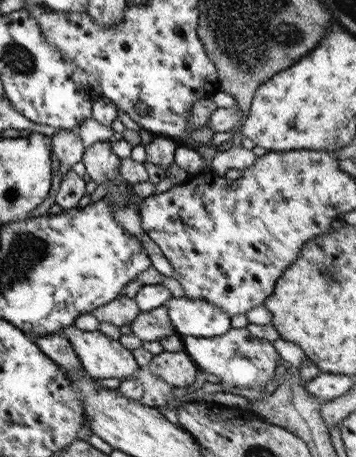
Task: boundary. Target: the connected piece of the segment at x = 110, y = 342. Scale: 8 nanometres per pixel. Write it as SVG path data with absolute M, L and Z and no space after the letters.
M71 325L63 328L61 334L73 347L84 372L95 380L117 378L121 382L140 368L130 350L98 330L87 332Z

